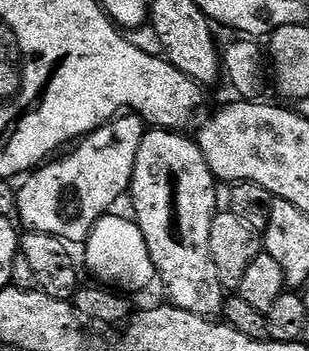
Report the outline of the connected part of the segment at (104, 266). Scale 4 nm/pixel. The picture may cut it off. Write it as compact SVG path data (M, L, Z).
M107 213L92 229L84 244L84 267L95 275L97 282L106 289L117 289L119 292L142 291L145 287L155 286L156 272L152 253L148 253L148 241L140 233L133 218L125 219L122 215Z

